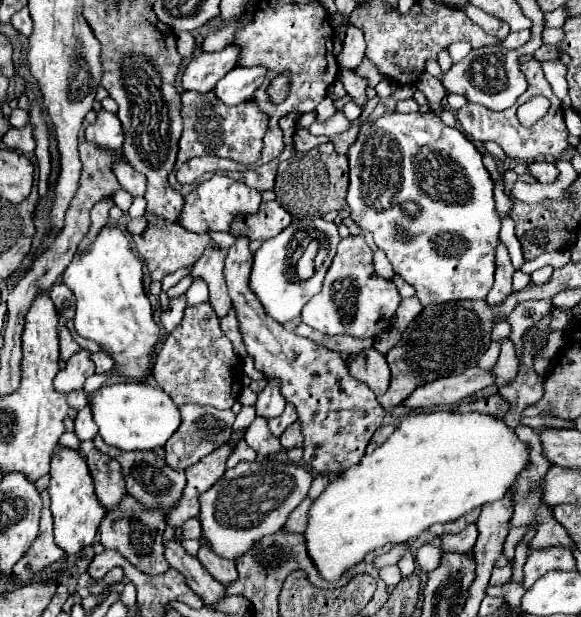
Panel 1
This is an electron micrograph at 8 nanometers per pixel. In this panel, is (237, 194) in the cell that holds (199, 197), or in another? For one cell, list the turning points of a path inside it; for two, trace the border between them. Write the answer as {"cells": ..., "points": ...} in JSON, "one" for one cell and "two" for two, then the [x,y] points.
{"cells":"one","points":[[218,196]]}

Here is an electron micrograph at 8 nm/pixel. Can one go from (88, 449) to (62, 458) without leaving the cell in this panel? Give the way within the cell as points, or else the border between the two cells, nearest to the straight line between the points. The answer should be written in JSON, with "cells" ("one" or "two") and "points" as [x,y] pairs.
{"cells":"two","points":[[79,451],[86,459],[91,477],[93,478],[96,496],[106,510]]}

